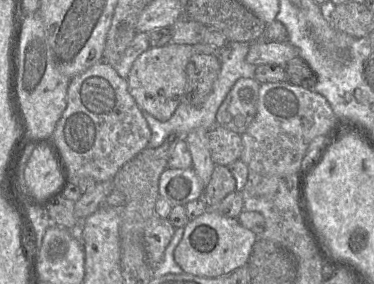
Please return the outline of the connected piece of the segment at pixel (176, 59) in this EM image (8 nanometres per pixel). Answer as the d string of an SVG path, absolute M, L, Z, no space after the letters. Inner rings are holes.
M170 42L161 47L149 47L133 62L127 78L128 89L142 112L147 112L157 120L168 121L174 114L179 104L184 101L187 81L187 64L193 54L192 45Z

